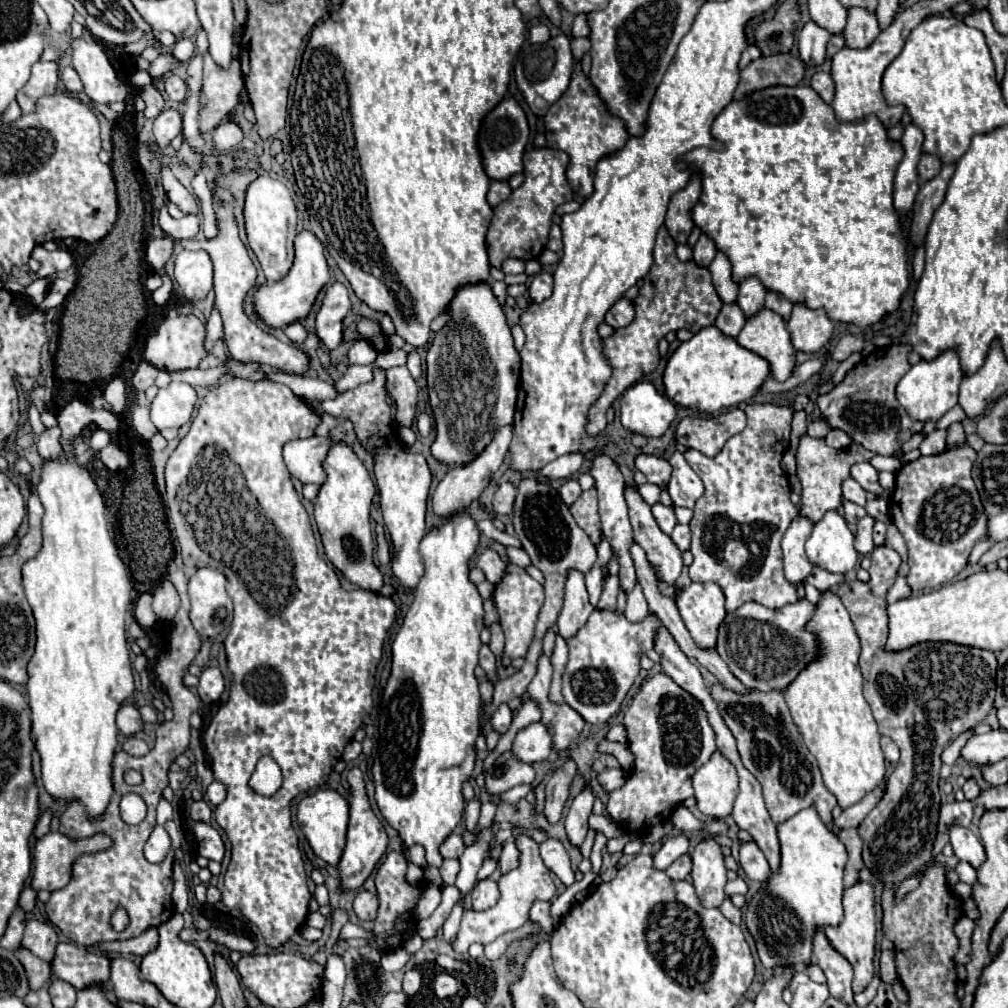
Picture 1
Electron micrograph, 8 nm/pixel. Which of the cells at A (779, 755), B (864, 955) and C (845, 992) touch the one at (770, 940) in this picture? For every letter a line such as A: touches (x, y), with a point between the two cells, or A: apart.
A: touches (802, 810)
B: touches (843, 913)
C: touches (812, 942)

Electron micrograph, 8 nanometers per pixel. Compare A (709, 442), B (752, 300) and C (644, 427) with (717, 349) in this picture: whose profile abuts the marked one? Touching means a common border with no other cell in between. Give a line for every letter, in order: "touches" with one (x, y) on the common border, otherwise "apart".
A: touches (722, 411)
B: apart
C: touches (670, 399)

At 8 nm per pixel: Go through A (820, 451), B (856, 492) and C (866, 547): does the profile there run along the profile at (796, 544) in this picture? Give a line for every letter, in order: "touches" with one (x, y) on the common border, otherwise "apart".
A: touches (806, 517)
B: apart
C: apart

